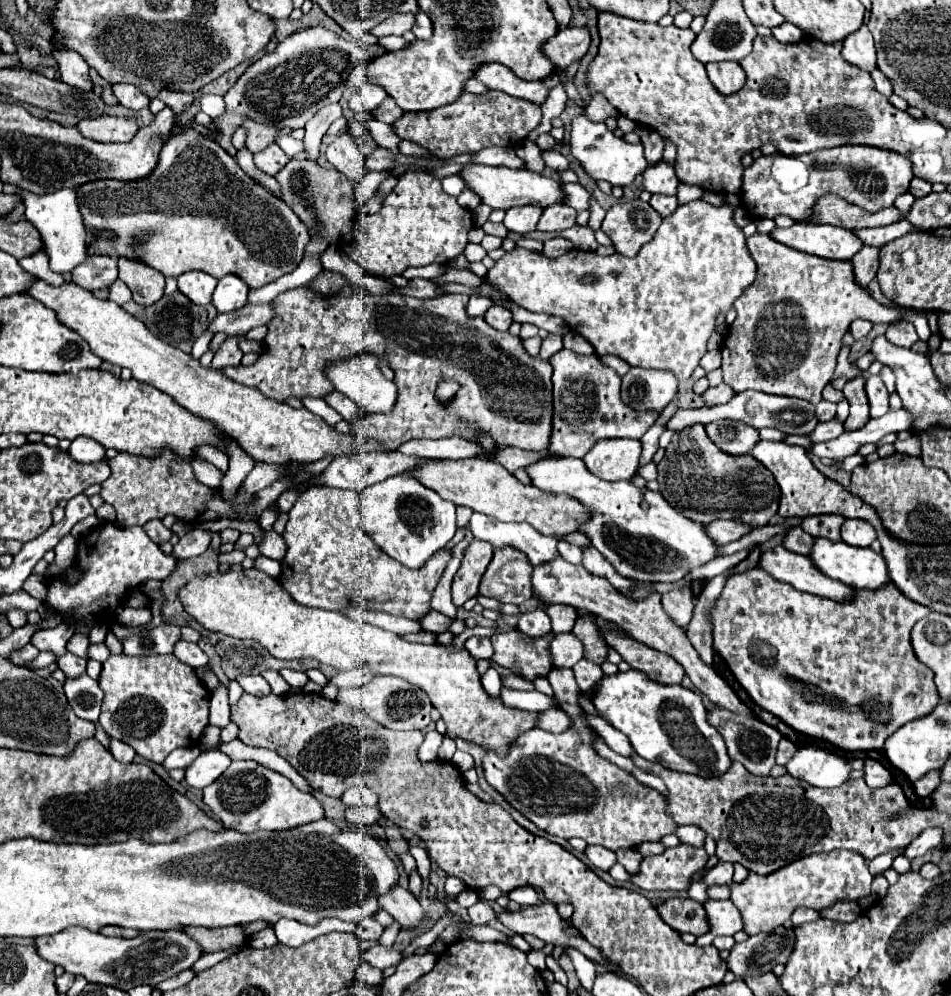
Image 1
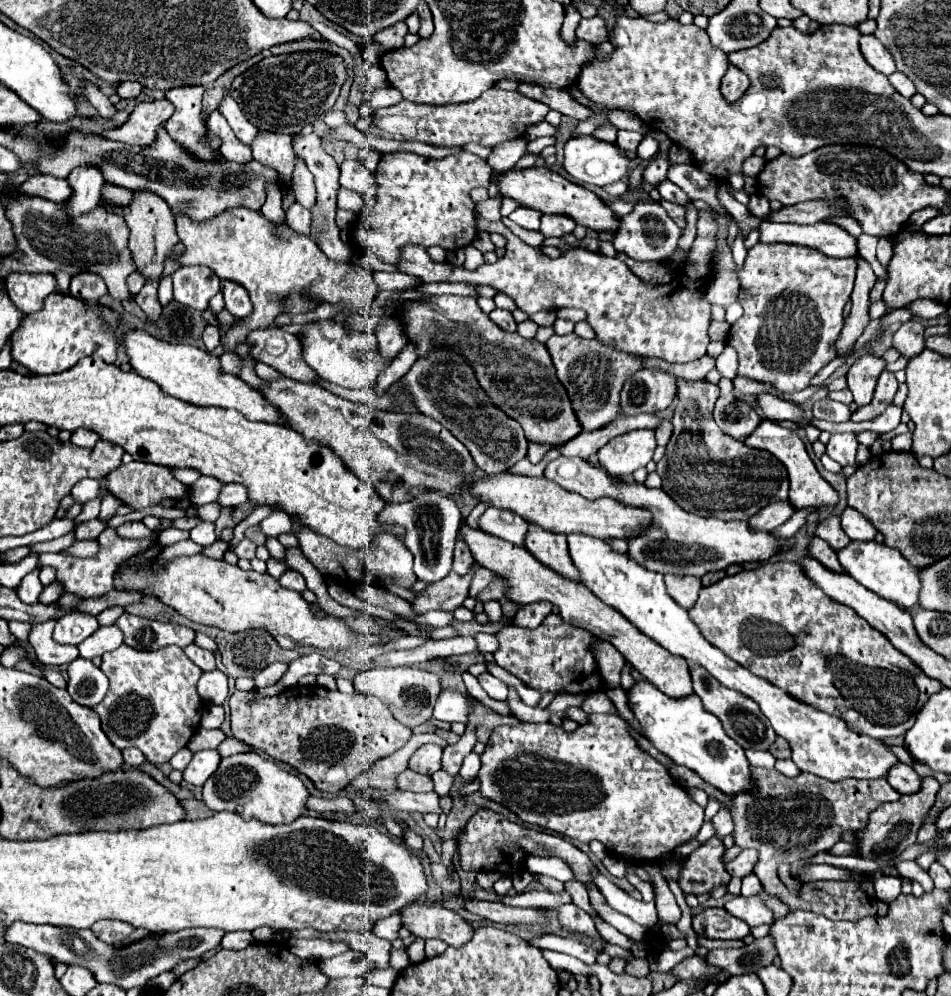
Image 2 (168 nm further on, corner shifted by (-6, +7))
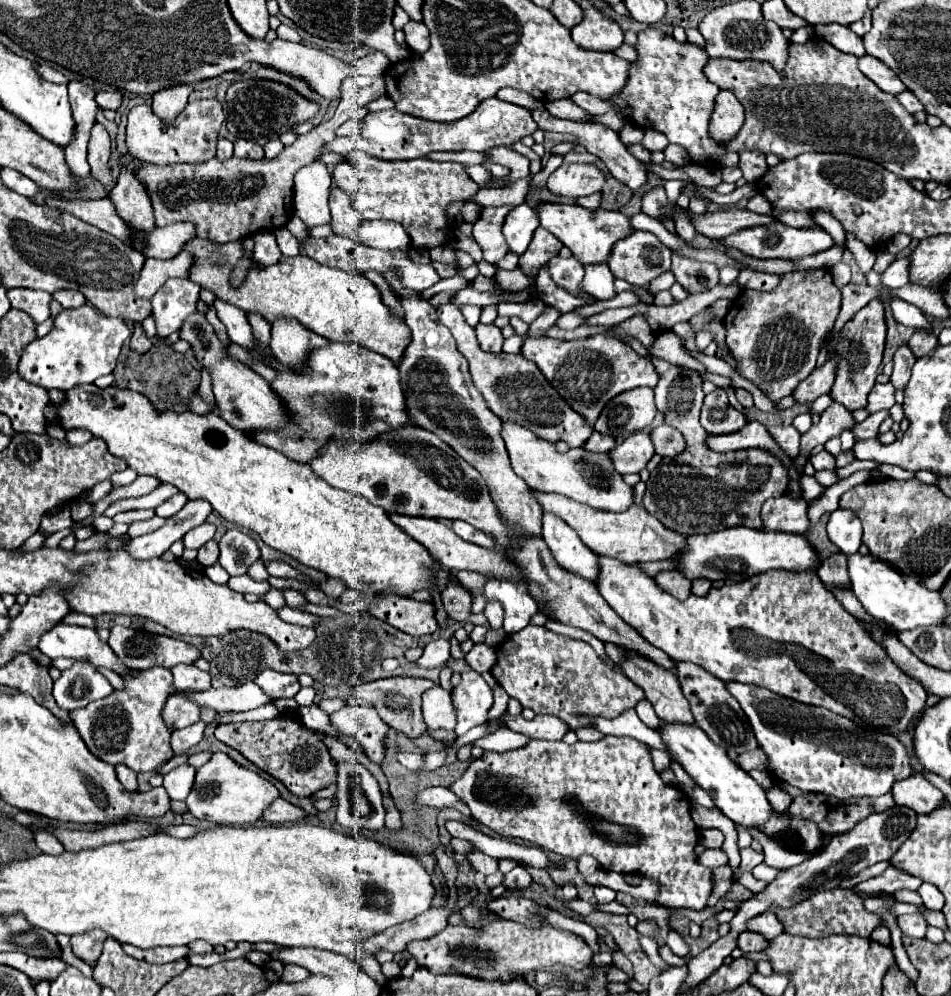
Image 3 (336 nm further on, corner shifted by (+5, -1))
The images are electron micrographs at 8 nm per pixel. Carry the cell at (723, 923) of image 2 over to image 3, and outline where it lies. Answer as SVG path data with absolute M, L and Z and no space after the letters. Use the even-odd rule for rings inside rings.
M741 932L737 936L737 946L743 950L743 952L759 952L761 948L765 948L767 940L761 936L761 934L755 934L755 932Z

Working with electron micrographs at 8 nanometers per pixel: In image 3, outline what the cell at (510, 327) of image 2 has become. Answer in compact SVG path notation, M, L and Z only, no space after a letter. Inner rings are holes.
M477 324L475 330L477 330L479 346L485 352L501 352L501 346L503 346L501 328L497 328L495 324Z

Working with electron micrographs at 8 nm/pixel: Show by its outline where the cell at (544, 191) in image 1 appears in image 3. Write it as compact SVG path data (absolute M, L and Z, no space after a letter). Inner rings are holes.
M541 202L539 206L535 206L535 212L539 216L539 222L545 230L549 230L553 236L557 236L571 252L577 260L581 260L583 264L597 264L597 262L605 262L609 256L609 248L613 248L613 244L625 236L629 236L629 232L633 232L629 218L621 212L611 212L611 210L603 210L603 208L595 208L595 210L587 210L579 204L553 204L553 202Z

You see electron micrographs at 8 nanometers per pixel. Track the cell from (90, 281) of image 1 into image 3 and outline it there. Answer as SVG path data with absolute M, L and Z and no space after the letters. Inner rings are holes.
M59 290L53 294L53 298L63 306L63 308L77 308L85 304L85 296L77 290Z

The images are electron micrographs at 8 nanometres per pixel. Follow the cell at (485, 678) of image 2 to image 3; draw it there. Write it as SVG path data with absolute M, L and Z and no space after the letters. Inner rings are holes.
M463 672L463 680L453 690L453 704L457 708L455 734L463 736L469 728L487 722L487 710L493 706L493 692L481 674Z

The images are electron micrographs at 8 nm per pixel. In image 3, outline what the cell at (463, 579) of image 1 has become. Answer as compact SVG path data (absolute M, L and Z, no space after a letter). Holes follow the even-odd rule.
M383 594L377 596L377 602L371 606L369 612L375 618L411 636L433 634L437 630L435 608L431 602L425 600L415 600L399 594Z

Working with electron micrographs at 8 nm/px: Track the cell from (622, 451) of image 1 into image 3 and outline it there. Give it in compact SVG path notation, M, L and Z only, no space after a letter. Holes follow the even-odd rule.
M641 430L641 432L631 434L629 438L625 438L621 444L617 444L609 452L609 458L617 472L633 474L633 472L641 472L653 454L655 454L655 450L653 450L649 432Z

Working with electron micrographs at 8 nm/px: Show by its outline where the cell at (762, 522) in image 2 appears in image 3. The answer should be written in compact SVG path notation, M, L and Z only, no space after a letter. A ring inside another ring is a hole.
M787 496L769 498L761 508L763 530L775 532L789 532L789 534L803 534L809 530L807 520L807 502L793 500Z

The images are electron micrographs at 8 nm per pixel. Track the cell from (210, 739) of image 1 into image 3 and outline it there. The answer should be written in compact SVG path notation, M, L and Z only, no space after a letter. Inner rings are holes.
M195 722L187 728L181 728L181 730L175 730L173 732L173 752L187 752L191 746L199 744L199 740L203 738L203 732L205 732L207 724L205 722Z

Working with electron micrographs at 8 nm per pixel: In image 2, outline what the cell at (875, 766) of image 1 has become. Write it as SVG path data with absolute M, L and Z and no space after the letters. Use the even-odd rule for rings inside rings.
M896 764L888 772L886 780L900 794L914 794L914 792L918 792L922 788L922 778L916 774L916 770L912 766L906 766L906 764Z

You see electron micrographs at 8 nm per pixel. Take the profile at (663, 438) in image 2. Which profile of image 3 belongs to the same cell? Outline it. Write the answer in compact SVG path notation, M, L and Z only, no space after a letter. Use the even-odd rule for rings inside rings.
M661 424L657 428L651 430L651 440L653 440L653 446L655 446L655 452L659 456L675 456L675 452L681 452L683 450L683 436L667 426L667 424Z

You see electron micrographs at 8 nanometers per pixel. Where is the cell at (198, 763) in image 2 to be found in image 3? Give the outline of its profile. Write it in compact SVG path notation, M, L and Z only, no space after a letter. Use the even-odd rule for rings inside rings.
M183 764L173 768L169 774L165 774L163 786L171 796L171 800L185 800L189 796L195 782L195 772L197 770L191 764Z

